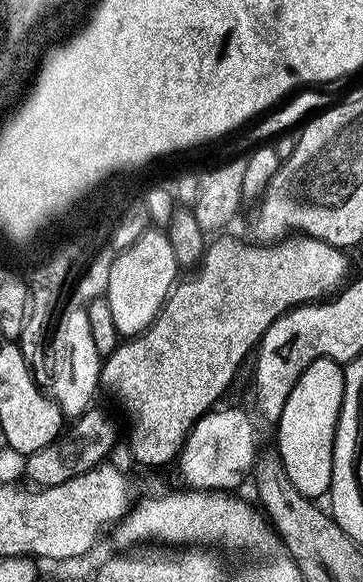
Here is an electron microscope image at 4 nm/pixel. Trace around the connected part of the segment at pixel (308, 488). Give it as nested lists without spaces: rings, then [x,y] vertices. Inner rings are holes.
[[[317,358],[301,373],[276,423],[276,449],[288,478],[305,498],[321,499],[329,493],[334,463],[334,440],[346,388],[343,367],[331,358]]]

